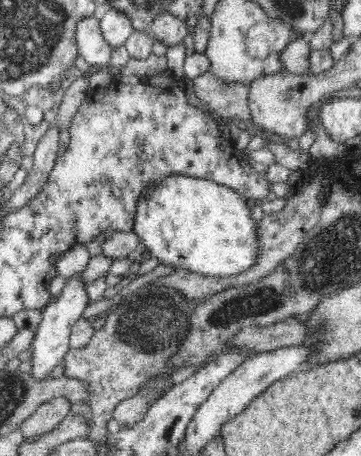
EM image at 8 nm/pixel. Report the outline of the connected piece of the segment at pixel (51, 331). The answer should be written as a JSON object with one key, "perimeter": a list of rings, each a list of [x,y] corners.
{"perimeter":[[[81,273],[73,279],[69,279],[65,283],[65,287],[59,295],[59,299],[55,303],[48,304],[43,308],[43,321],[38,326],[32,341],[32,357],[30,361],[30,375],[31,379],[43,383],[44,380],[51,379],[51,373],[55,367],[63,365],[65,355],[69,351],[71,331],[73,325],[82,318],[84,310],[89,305],[89,296],[87,293],[87,286],[81,282]]]}

